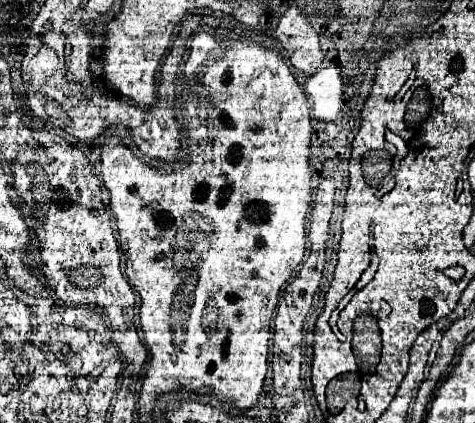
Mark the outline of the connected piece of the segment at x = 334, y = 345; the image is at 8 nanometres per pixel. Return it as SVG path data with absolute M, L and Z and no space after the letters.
M334 288L327 291L324 312L316 322L316 338L314 338L314 362L312 362L312 386L318 404L326 404L326 384L338 374L358 370L358 362L352 354L350 344L342 344L330 328L330 316L336 310L342 294Z

